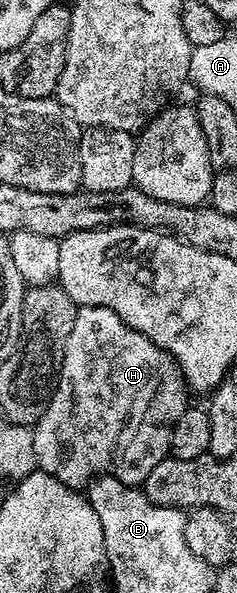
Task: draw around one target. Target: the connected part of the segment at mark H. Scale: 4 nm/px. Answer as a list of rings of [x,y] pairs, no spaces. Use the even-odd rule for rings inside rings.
[[[103,306],[81,307],[76,312],[76,324],[72,324],[72,332],[66,341],[62,366],[58,370],[58,381],[54,388],[52,400],[48,404],[44,416],[40,416],[38,423],[32,427],[34,460],[37,469],[54,476],[56,480],[60,480],[61,484],[68,485],[72,490],[77,491],[89,487],[90,483],[99,476],[115,478],[124,483],[125,486],[137,487],[139,484],[145,483],[148,472],[152,472],[152,468],[156,468],[156,464],[160,464],[160,460],[164,460],[170,453],[172,428],[176,424],[176,420],[180,420],[180,416],[184,416],[188,405],[186,394],[188,395],[186,381],[182,379],[180,368],[174,363],[174,357],[171,354],[156,348],[156,344],[152,344],[152,340],[148,340],[148,336],[128,328],[128,324],[124,324],[124,320],[120,320],[120,316],[116,312]]]

